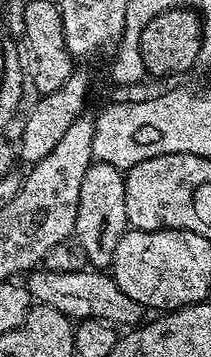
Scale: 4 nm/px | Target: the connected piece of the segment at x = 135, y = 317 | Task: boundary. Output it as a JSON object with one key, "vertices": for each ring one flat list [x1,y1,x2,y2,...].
{"vertices":[[38,267,24,278,23,285,28,289,30,298,36,304,51,307,74,323,92,320,106,321,108,325,128,331,142,324,143,321,142,305,135,303,135,299,131,299,131,295,123,295,123,291,117,286,112,276,99,269,86,267,83,271,60,273]]}

